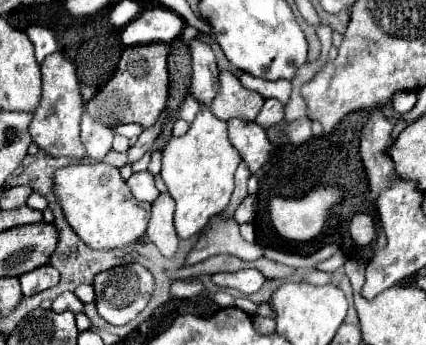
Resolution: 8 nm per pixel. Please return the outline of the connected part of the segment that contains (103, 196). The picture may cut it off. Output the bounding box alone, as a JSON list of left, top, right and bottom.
[54,163,150,249]

